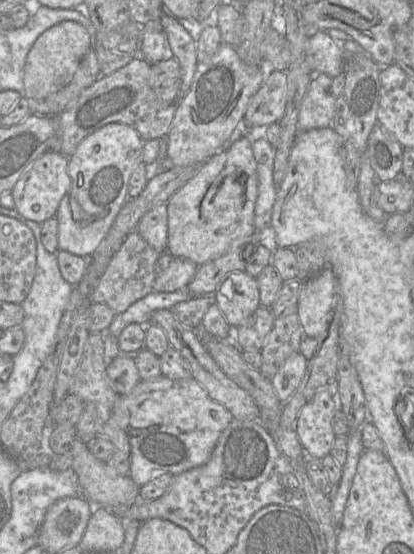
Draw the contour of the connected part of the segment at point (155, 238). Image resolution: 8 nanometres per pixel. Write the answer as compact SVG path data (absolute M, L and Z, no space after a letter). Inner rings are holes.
M159 204L148 210L140 219L137 231L157 253L168 252L168 216L166 204Z

